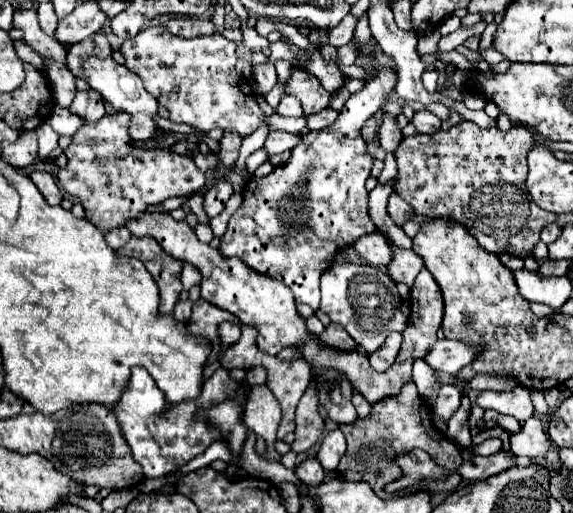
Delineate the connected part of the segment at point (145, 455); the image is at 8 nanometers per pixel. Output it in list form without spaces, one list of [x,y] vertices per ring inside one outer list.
[[[133,367],[131,379],[125,385],[119,401],[111,411],[115,413],[123,439],[127,441],[133,459],[141,465],[145,477],[163,477],[173,473],[177,467],[189,463],[197,455],[201,455],[213,441],[219,441],[223,435],[217,427],[209,427],[205,417],[197,417],[197,411],[217,407],[227,399],[237,399],[237,391],[243,383],[233,381],[229,371],[219,367],[201,387],[201,395],[191,401],[181,403],[167,403],[165,393],[155,385],[153,377],[147,369]]]

